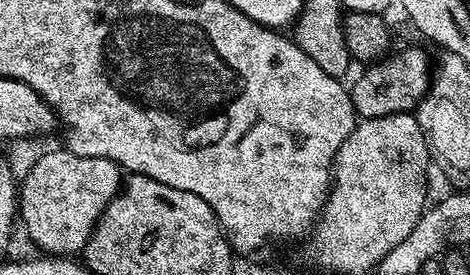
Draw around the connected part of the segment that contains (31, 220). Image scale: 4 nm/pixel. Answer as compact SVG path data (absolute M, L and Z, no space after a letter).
M66 147L43 153L18 186L17 206L21 225L27 228L36 250L47 255L75 255L87 245L107 205L119 194L119 164L100 157L79 157Z

